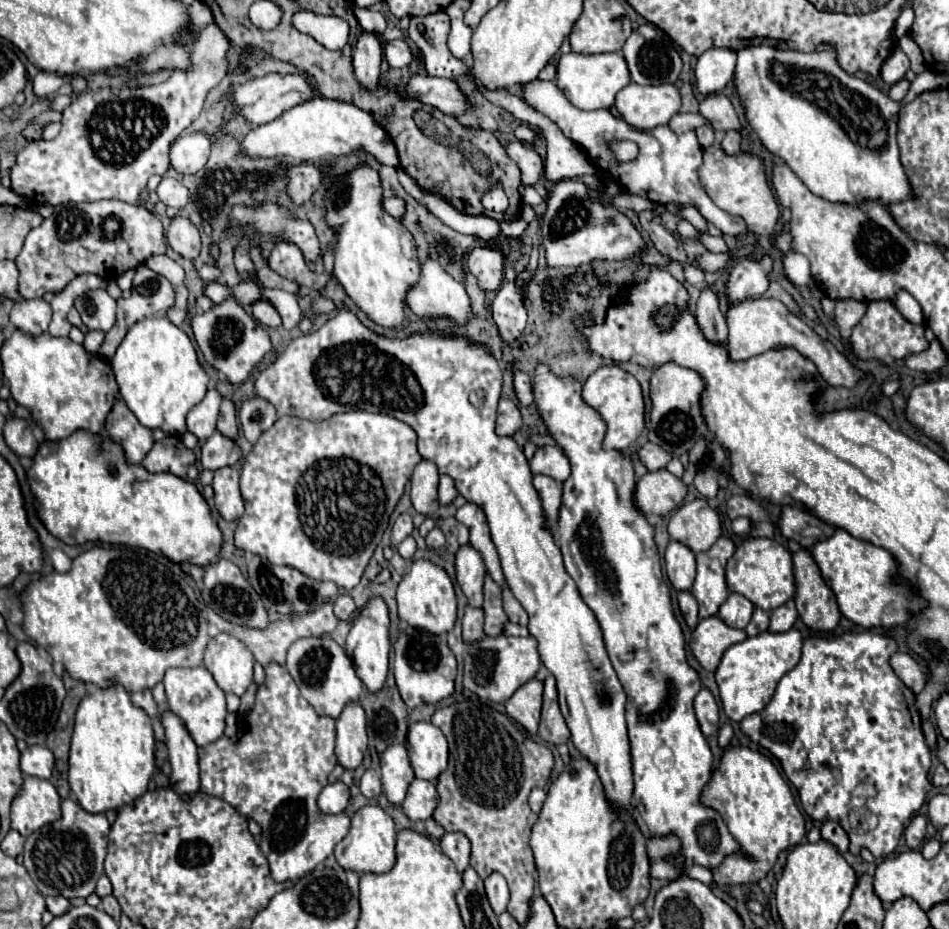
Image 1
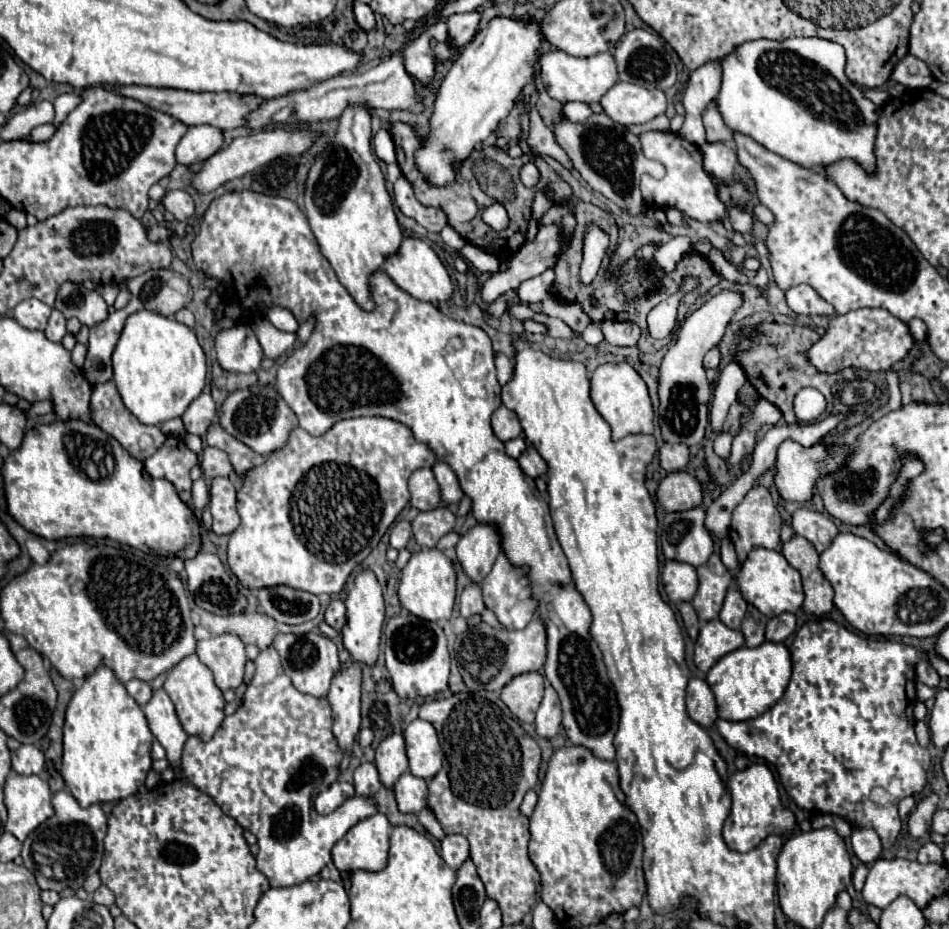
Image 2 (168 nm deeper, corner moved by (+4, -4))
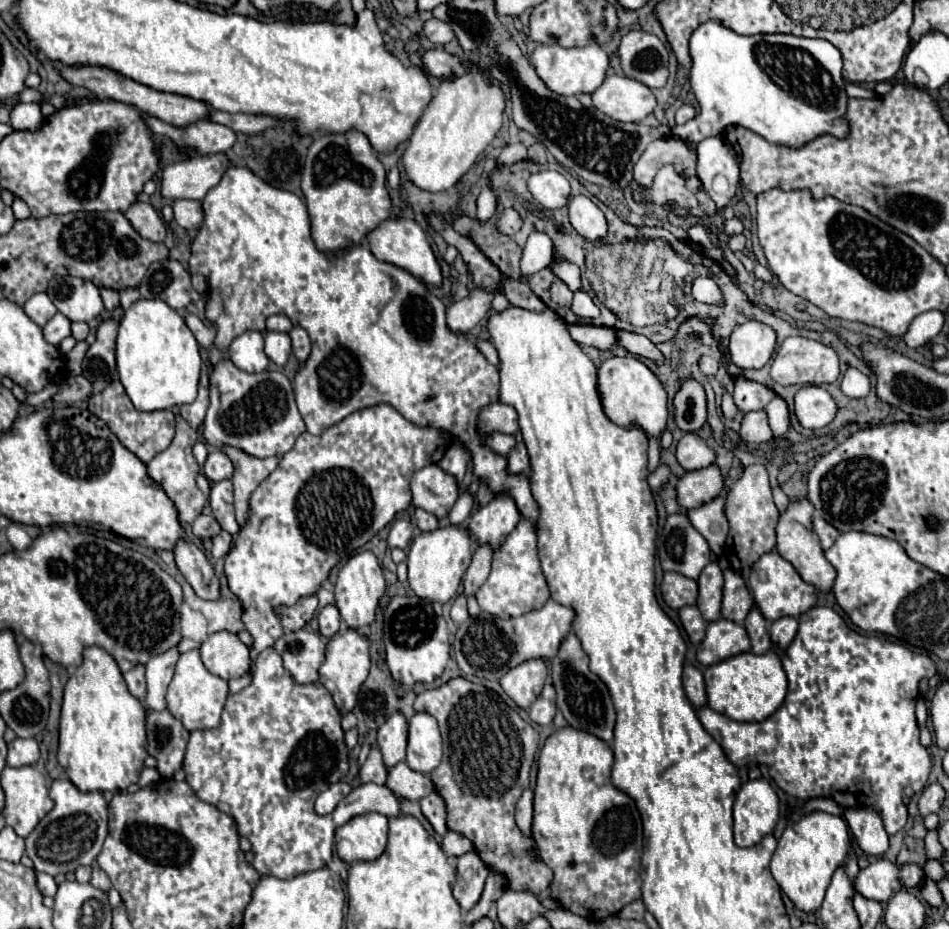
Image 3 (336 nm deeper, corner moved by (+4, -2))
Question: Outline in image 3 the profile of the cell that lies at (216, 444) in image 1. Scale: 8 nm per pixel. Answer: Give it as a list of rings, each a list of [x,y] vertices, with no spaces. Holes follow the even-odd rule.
[[[211,449],[209,451],[209,457],[203,465],[203,471],[205,471],[205,477],[215,483],[215,481],[223,481],[223,479],[231,479],[233,475],[233,463],[229,461],[229,457],[219,451],[219,449]]]

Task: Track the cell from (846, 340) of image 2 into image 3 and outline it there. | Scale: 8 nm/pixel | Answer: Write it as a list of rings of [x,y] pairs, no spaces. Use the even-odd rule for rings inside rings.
[[[789,337],[777,349],[777,355],[771,365],[771,379],[781,385],[823,385],[835,383],[839,377],[839,357],[833,347],[821,345],[819,341],[811,341],[805,337]]]

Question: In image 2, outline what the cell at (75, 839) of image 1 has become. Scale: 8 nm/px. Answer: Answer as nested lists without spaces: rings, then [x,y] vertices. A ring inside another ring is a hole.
[[[57,791],[51,799],[55,815],[41,823],[25,841],[23,841],[23,863],[37,877],[41,889],[63,891],[67,887],[79,889],[87,875],[99,871],[103,857],[103,839],[107,835],[107,817],[101,805],[93,803],[81,807],[69,791]]]

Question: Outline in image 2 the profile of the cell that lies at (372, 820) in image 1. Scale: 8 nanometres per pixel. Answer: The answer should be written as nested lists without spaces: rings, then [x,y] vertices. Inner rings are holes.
[[[375,813],[357,825],[353,825],[341,841],[335,843],[333,847],[333,863],[341,873],[349,871],[381,871],[387,863],[387,853],[389,853],[389,835],[391,835],[391,823],[383,813]]]

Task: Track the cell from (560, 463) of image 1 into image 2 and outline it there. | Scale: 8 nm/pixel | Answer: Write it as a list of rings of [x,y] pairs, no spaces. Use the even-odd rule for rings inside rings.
[[[529,445],[517,461],[519,461],[519,467],[525,471],[525,475],[529,475],[533,479],[543,477],[547,473],[547,465],[545,465],[545,461],[541,459],[541,455],[537,453],[537,449],[533,445]]]

